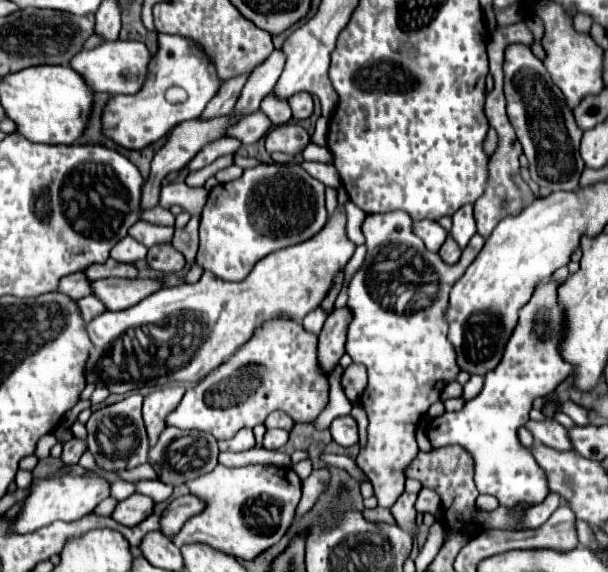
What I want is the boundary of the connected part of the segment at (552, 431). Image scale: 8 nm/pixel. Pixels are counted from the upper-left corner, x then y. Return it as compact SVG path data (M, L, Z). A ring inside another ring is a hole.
M545 419L545 421L527 421L525 427L533 433L535 441L553 447L557 451L569 451L571 443L567 441L567 429L559 425L555 419Z

